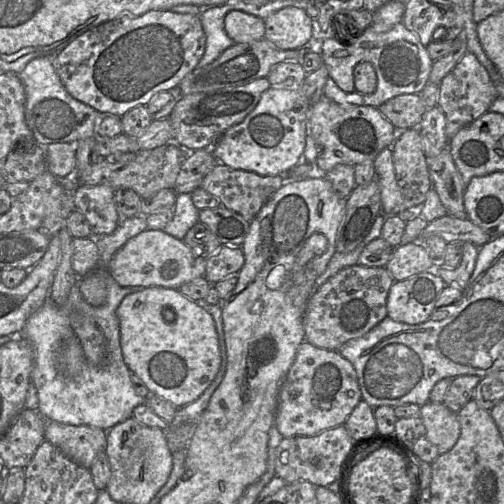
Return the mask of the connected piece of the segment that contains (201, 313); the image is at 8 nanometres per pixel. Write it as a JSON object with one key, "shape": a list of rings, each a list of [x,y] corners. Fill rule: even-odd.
{"shape":[[[153,286],[142,288],[127,295],[117,309],[117,317],[120,324],[120,346],[125,364],[131,373],[137,375],[147,386],[149,391],[171,402],[175,407],[183,407],[200,397],[206,388],[212,383],[221,366],[221,353],[218,333],[213,317],[196,301],[189,299],[179,289]]]}

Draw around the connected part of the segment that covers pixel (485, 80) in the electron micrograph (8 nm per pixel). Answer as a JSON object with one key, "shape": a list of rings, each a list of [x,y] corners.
{"shape":[[[467,51],[439,84],[438,105],[446,116],[448,140],[460,129],[490,111],[490,106],[497,97],[495,83],[489,72],[472,52]]]}

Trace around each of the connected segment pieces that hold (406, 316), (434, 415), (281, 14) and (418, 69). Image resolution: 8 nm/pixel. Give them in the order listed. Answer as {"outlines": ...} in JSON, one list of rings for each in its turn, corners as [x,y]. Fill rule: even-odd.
{"outlines":[[[[433,271],[394,281],[387,297],[387,316],[400,323],[416,325],[431,318],[446,283]]],[[[428,401],[420,408],[420,418],[426,429],[425,437],[437,448],[439,455],[454,447],[460,436],[457,413],[443,403]]],[[[302,6],[282,8],[264,19],[264,38],[281,50],[315,45],[314,20]]],[[[403,23],[395,25],[386,32],[376,32],[369,27],[353,43],[343,44],[334,38],[319,35],[318,51],[329,75],[324,86],[324,96],[336,103],[377,108],[395,96],[420,93],[429,80],[434,61],[419,38]],[[363,61],[370,62],[376,71],[377,87],[372,94],[361,94],[355,91],[354,68]]]]}

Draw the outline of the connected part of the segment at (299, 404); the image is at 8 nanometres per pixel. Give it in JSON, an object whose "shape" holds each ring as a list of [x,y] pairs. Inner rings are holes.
{"shape":[[[304,341],[280,387],[274,425],[284,438],[316,436],[322,431],[345,425],[346,419],[361,400],[362,394],[353,365],[338,351],[318,348]]]}

